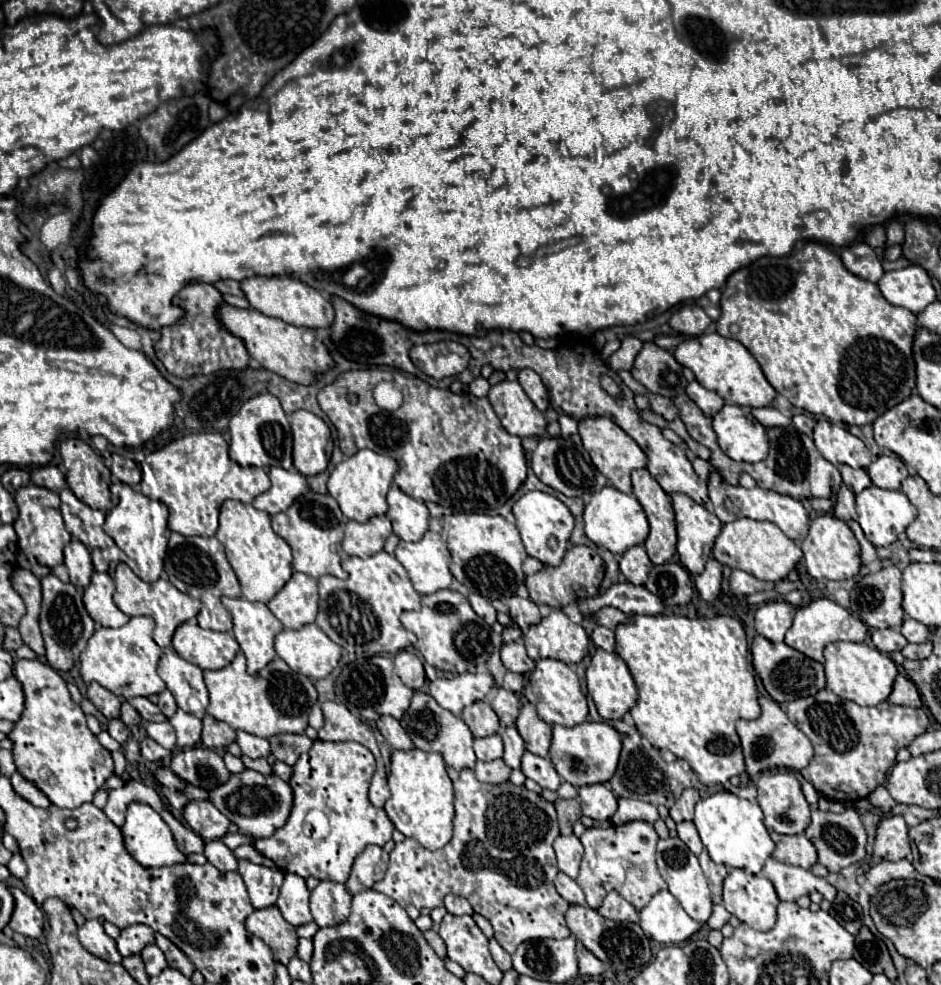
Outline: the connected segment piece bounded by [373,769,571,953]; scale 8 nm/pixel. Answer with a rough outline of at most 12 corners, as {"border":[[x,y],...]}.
{"border":[[463,769],[453,839],[397,843],[373,889],[449,893],[509,953],[569,937],[553,803]]}

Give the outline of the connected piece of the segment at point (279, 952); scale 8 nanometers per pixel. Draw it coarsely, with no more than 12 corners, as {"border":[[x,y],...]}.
{"border":[[279,907],[255,909],[247,931],[265,941],[275,961],[297,953],[297,933]]}

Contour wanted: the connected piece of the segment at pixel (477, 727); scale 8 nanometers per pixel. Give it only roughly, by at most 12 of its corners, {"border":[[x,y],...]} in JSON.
{"border":[[487,701],[463,709],[473,737],[499,731],[499,719]]}

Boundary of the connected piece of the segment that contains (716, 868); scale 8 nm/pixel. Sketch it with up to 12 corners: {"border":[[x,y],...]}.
{"border":[[707,851],[699,855],[715,903],[721,903],[721,885],[727,875],[723,865],[715,865]]}

